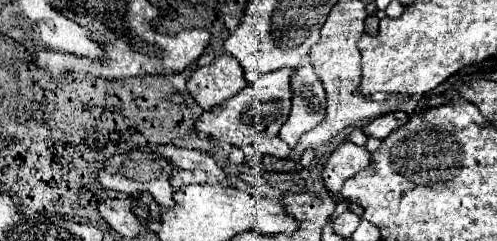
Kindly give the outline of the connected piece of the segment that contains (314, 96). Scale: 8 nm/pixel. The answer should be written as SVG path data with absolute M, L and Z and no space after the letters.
M302 66L292 76L292 110L280 128L280 138L294 148L302 134L316 128L326 118L326 92L312 66Z

